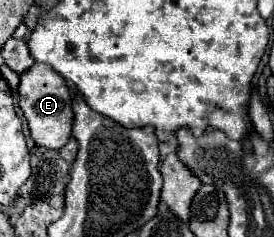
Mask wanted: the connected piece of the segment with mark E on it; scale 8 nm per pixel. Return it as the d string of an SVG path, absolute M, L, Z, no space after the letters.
M33 64L19 82L19 106L27 118L31 138L37 146L59 150L71 138L73 110L71 110L71 90L65 80L47 64Z

